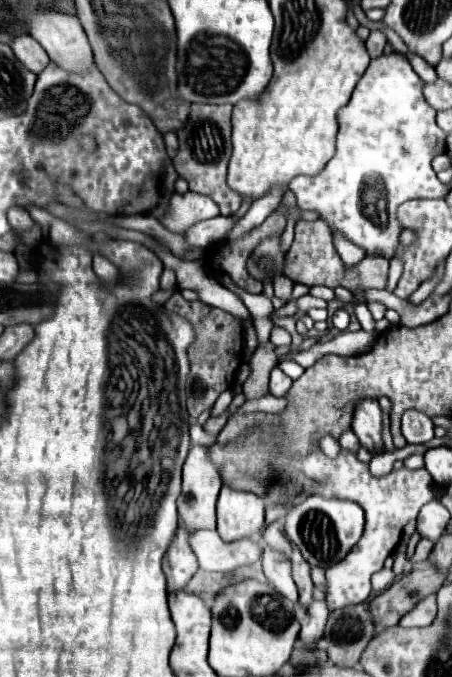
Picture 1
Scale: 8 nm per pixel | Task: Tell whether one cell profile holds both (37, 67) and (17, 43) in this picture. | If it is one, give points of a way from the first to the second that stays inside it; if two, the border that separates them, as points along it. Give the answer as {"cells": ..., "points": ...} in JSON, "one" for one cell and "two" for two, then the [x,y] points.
{"cells":"one","points":[[27,54]]}

